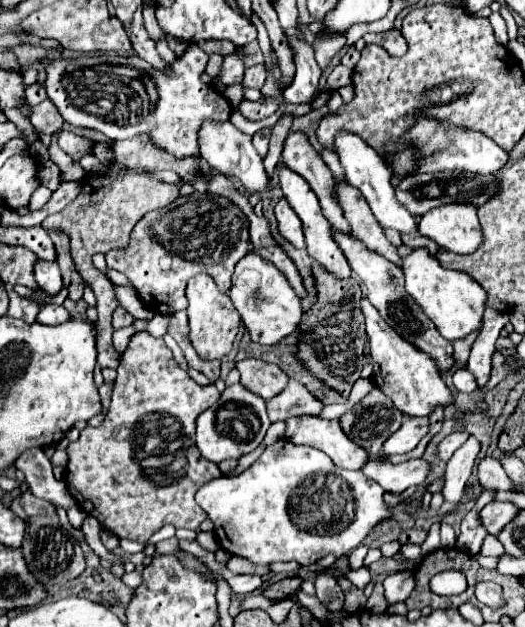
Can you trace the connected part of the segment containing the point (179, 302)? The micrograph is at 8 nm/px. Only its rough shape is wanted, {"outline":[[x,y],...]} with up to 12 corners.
{"outline":[[194,192],[148,212],[106,264],[148,310],[188,308],[198,272],[230,290],[246,214]]}

